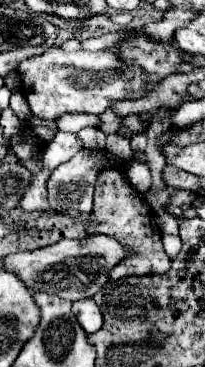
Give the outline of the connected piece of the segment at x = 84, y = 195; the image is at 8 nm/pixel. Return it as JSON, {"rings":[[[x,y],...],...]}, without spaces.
{"rings":[[[80,149],[70,161],[58,165],[50,179],[48,179],[48,201],[52,209],[58,213],[68,215],[90,215],[92,213],[92,193],[96,177],[100,175],[100,169],[112,169],[112,167],[124,167],[126,161],[120,161],[120,157],[102,151],[102,149]]]}

